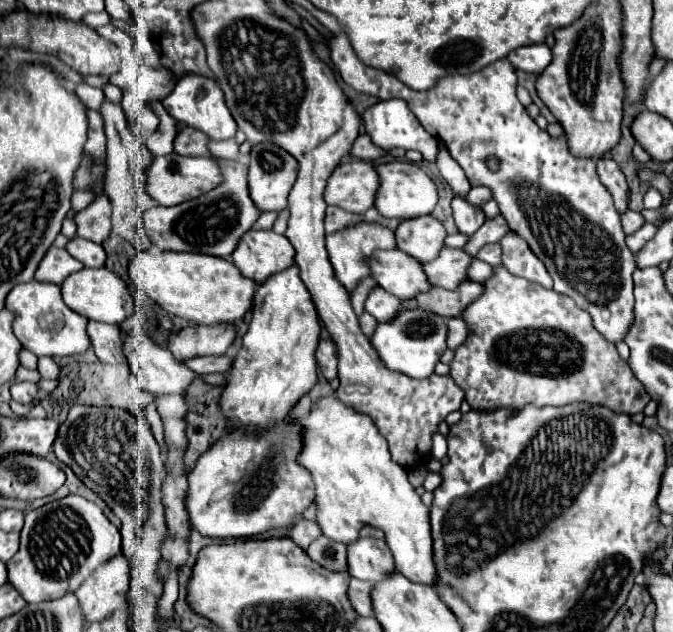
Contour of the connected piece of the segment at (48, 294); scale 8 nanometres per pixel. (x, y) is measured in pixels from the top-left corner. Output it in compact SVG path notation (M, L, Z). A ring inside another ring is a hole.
M31 280L27 284L15 284L5 298L5 308L13 312L13 332L23 348L31 350L35 356L73 356L89 348L87 318L69 310L61 300L61 288L55 284L45 284Z

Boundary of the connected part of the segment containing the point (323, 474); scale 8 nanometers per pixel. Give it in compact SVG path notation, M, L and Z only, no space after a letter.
M335 396L319 398L309 416L301 422L303 428L303 450L301 456L297 456L297 462L307 468L313 476L313 490L315 491L314 503L317 505L317 522L322 533L343 544L351 544L359 537L359 532L364 525L381 528L385 532L385 540L393 552L395 568L409 578L411 582L431 584L435 580L435 568L433 568L433 540L431 540L431 528L429 528L429 508L421 502L415 488L407 480L407 470L399 464L393 464L387 440L379 434L373 420L355 408L341 404Z

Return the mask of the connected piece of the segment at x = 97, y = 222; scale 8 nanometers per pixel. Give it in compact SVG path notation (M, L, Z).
M95 196L89 208L83 208L75 214L77 236L101 244L111 232L111 202L107 196Z

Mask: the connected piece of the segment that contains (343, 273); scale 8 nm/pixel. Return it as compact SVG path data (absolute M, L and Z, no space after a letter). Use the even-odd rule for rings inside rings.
M371 222L353 224L353 228L343 228L341 232L327 236L327 252L329 252L329 260L335 268L335 276L349 292L357 286L357 282L361 278L369 276L367 274L369 268L367 268L365 260L371 256L371 252L375 252L379 248L383 248L383 250L395 248L395 234L389 228L379 226L379 224L371 224Z

